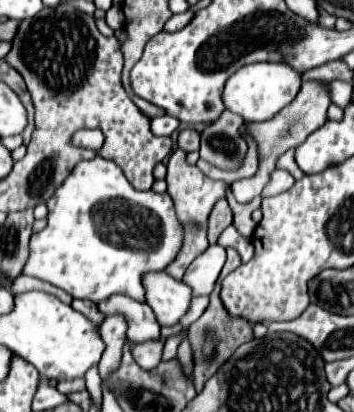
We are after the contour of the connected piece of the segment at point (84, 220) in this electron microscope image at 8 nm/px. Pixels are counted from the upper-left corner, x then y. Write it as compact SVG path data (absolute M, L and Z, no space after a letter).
M94 157L78 163L56 193L46 201L46 207L48 223L42 231L30 237L30 257L22 269L22 275L44 279L70 293L74 299L102 301L114 293L120 293L136 301L144 301L144 287L140 281L142 273L164 269L170 261L174 261L174 255L182 245L182 227L176 219L170 195L134 189L122 169L110 159Z

